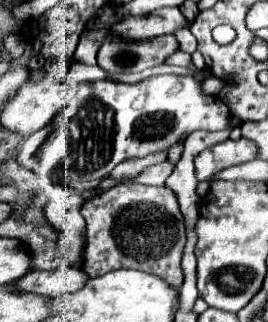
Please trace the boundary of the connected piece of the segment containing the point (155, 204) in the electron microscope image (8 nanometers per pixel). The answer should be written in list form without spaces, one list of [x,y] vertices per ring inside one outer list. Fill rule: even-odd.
[[[125,182],[105,192],[97,192],[93,198],[89,198],[83,204],[81,214],[87,222],[87,228],[85,228],[87,246],[83,252],[81,268],[91,278],[95,278],[97,274],[117,270],[117,268],[135,268],[135,270],[159,276],[173,290],[181,288],[183,284],[181,258],[183,258],[183,248],[185,248],[185,224],[183,224],[183,214],[179,210],[177,194],[173,190],[169,190],[167,186],[157,188],[157,186],[145,186],[137,182]]]

